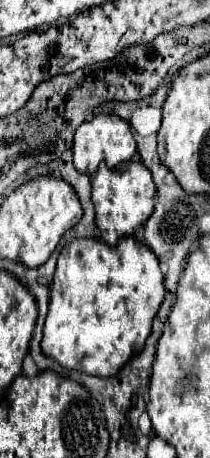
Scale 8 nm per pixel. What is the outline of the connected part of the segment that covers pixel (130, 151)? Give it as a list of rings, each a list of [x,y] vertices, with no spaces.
[[[96,115],[92,121],[86,121],[76,129],[72,151],[74,151],[74,167],[80,173],[94,175],[100,163],[106,163],[108,167],[116,167],[122,161],[130,161],[136,153],[136,141],[130,125],[124,119],[116,115]]]

